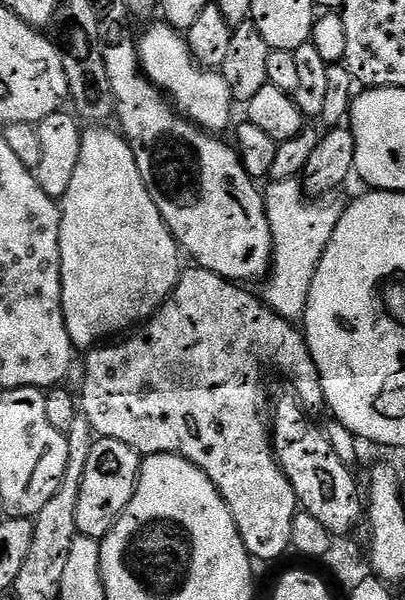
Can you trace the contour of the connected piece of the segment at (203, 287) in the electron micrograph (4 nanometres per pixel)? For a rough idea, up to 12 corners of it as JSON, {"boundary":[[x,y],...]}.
{"boundary":[[206,267],[86,354],[79,411],[213,482],[250,556],[299,504],[265,367],[325,407],[304,330]]}

